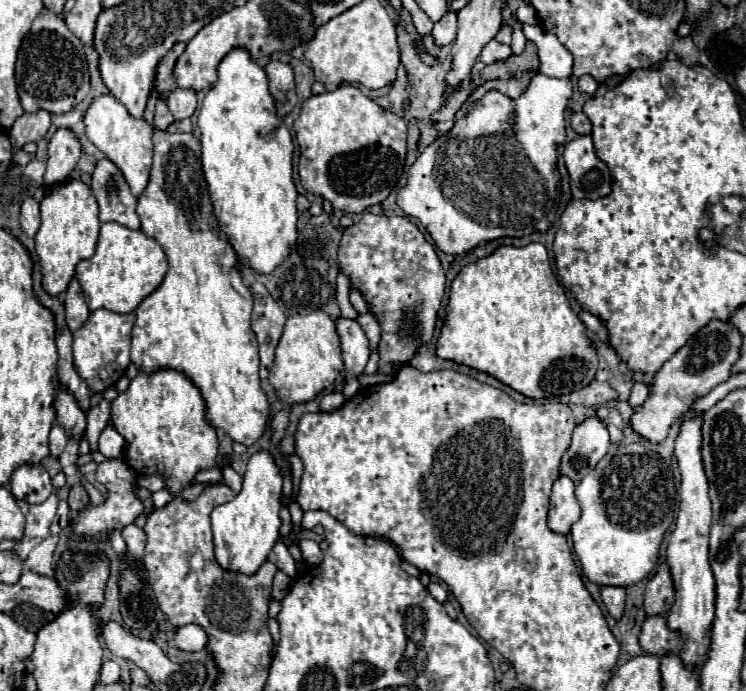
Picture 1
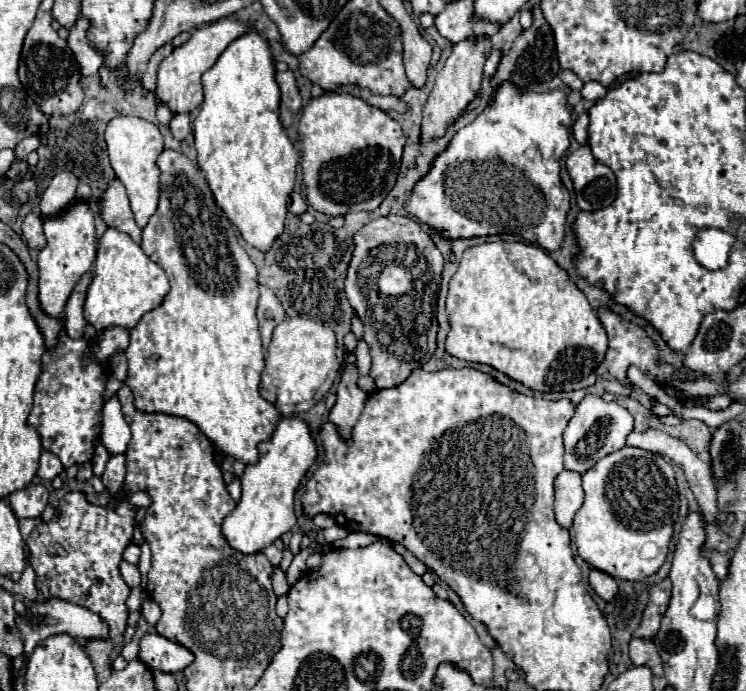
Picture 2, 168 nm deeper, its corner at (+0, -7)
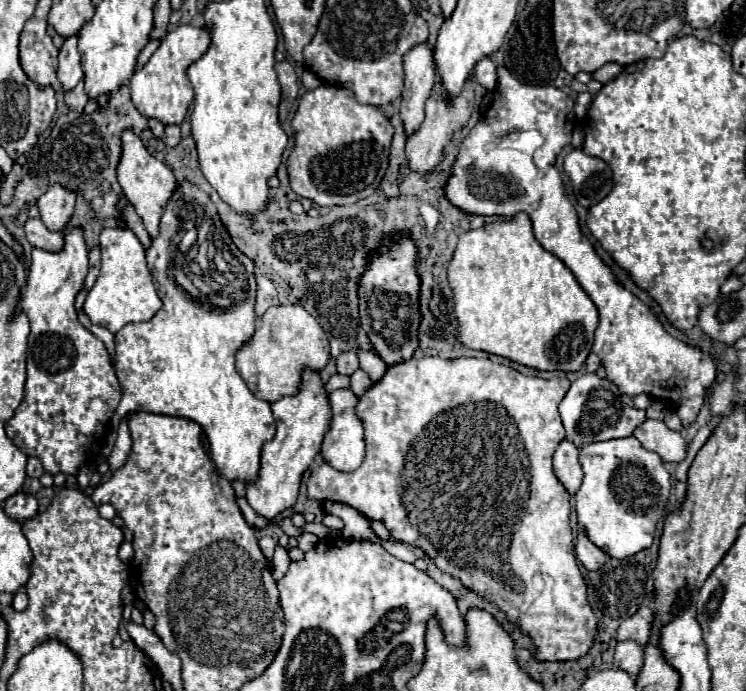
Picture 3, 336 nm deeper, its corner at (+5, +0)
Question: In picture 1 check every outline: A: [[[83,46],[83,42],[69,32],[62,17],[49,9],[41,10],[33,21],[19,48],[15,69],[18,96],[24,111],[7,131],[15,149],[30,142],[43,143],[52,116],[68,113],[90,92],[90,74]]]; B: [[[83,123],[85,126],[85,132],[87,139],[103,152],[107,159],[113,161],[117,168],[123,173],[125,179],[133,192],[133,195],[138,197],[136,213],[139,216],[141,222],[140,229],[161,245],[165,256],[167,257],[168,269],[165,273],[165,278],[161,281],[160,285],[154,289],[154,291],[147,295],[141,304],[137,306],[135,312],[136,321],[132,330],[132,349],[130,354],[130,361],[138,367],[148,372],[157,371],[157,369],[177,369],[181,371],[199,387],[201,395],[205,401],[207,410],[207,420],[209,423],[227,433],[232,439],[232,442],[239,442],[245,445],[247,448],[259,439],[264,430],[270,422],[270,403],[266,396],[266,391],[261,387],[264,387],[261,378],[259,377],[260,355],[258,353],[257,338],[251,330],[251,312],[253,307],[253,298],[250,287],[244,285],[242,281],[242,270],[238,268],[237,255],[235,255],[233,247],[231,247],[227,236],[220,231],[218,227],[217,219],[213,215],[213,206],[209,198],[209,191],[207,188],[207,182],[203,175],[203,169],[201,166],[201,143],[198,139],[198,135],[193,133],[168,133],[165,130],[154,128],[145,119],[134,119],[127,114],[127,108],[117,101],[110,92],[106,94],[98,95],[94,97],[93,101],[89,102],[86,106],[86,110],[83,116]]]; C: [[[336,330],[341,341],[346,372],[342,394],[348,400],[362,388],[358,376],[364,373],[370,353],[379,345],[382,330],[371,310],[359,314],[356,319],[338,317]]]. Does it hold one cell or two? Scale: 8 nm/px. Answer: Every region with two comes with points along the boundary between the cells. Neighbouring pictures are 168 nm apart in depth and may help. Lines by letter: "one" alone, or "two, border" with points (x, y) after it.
A: two, border (24, 112), (44, 109), (52, 115)
B: two, border (154, 128), (151, 134), (153, 145), (151, 168), (148, 181), (138, 198)
C: two, border (355, 320), (364, 331), (371, 350)

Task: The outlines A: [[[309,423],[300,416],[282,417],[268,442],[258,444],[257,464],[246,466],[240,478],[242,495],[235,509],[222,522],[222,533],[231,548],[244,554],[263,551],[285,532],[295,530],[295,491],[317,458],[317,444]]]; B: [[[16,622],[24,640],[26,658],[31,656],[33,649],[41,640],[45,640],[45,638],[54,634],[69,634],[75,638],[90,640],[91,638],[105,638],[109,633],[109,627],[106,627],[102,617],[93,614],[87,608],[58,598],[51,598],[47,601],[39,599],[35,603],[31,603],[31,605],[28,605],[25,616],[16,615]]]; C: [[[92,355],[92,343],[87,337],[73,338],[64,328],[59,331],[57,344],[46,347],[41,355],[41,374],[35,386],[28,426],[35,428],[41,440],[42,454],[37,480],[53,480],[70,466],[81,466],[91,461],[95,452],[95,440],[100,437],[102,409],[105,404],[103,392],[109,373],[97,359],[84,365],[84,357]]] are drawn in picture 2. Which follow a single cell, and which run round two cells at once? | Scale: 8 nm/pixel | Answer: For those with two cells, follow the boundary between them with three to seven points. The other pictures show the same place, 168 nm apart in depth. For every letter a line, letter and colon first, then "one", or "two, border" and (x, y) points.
A: one
B: one
C: two, border (42, 451), (44, 449), (51, 451), (64, 469)

